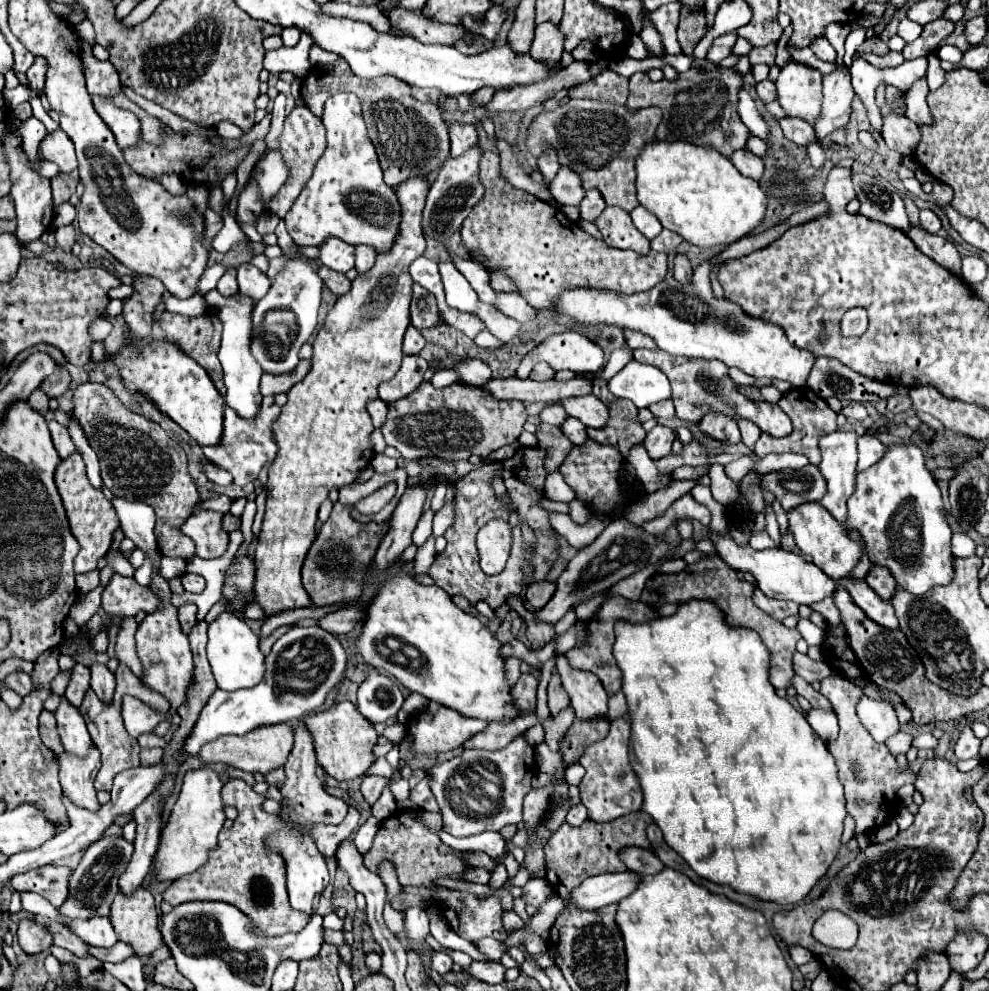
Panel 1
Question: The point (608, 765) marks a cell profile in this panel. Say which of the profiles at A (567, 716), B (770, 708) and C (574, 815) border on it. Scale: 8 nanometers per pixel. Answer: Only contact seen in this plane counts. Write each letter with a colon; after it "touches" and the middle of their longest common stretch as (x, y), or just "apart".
A: apart
B: touches (631, 762)
C: touches (585, 807)

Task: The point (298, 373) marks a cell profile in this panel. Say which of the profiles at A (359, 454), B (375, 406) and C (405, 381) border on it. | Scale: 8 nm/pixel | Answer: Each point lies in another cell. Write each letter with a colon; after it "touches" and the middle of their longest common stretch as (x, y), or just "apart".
A: touches (302, 379)
B: apart
C: apart

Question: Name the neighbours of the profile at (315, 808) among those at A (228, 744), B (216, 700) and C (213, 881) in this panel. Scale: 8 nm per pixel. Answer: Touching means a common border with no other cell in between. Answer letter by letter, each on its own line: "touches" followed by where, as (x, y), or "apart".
A: touches (293, 744)
B: touches (322, 703)
C: touches (283, 819)

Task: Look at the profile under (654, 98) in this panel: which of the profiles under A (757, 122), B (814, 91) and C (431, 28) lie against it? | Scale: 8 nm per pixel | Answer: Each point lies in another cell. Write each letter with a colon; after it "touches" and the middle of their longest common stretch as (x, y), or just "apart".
A: touches (738, 111)
B: apart
C: apart

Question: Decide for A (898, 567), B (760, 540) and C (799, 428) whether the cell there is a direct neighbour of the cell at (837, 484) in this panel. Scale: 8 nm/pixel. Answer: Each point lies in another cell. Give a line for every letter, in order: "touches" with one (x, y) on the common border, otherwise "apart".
A: touches (849, 498)
B: apart
C: touches (818, 445)

